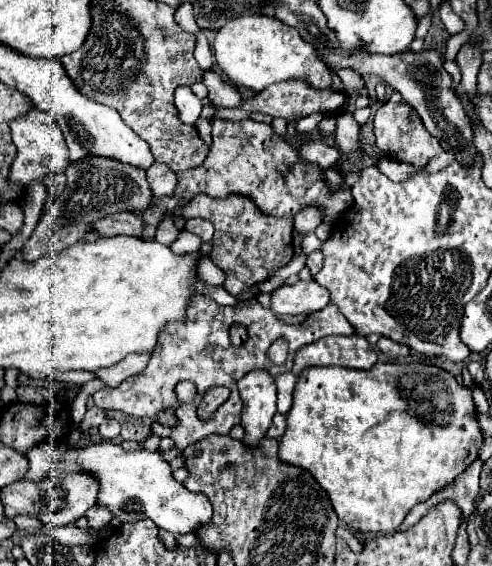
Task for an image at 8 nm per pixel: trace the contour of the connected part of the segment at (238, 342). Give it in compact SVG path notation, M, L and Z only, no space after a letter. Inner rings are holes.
M234 324L230 329L230 339L237 347L243 345L248 340L247 330L239 324Z

